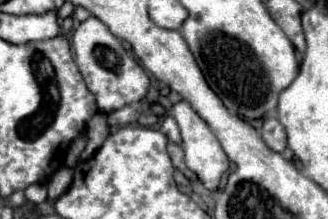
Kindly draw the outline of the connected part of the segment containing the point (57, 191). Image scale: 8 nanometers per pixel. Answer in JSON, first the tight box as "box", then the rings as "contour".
{"box":[47,167,73,199],"contour":[[[63,167],[59,169],[47,183],[49,187],[49,199],[59,199],[71,185],[73,181],[73,169],[71,167]]]}

